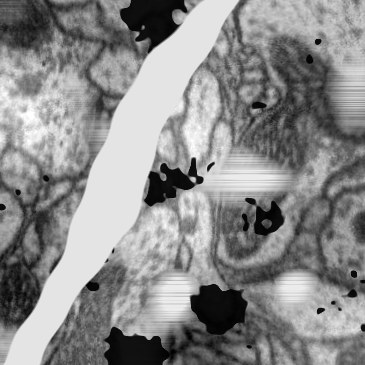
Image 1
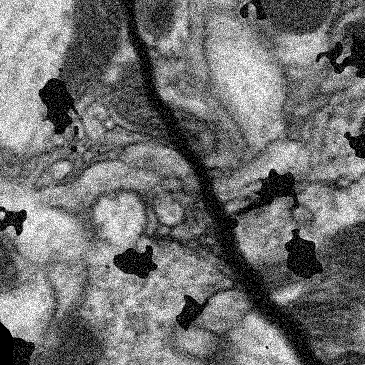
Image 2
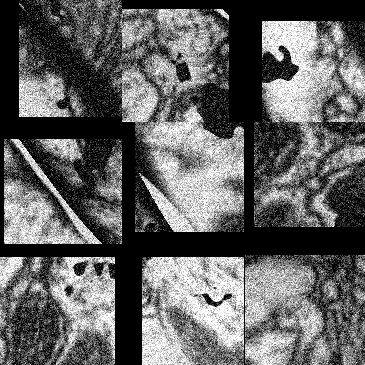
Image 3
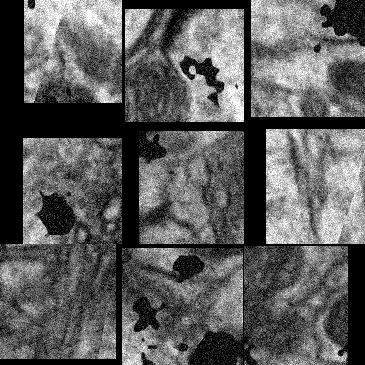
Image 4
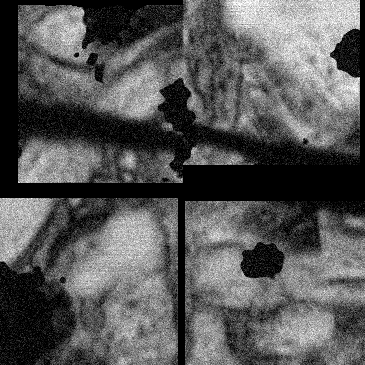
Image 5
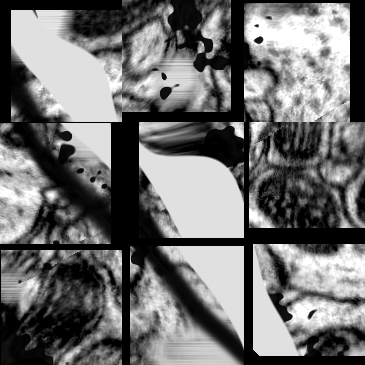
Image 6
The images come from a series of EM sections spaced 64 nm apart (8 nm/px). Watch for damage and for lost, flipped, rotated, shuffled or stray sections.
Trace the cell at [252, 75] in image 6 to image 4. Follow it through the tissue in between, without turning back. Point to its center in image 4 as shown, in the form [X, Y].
[33, 80]

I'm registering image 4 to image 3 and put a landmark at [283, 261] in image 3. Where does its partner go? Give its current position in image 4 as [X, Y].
[183, 153]

